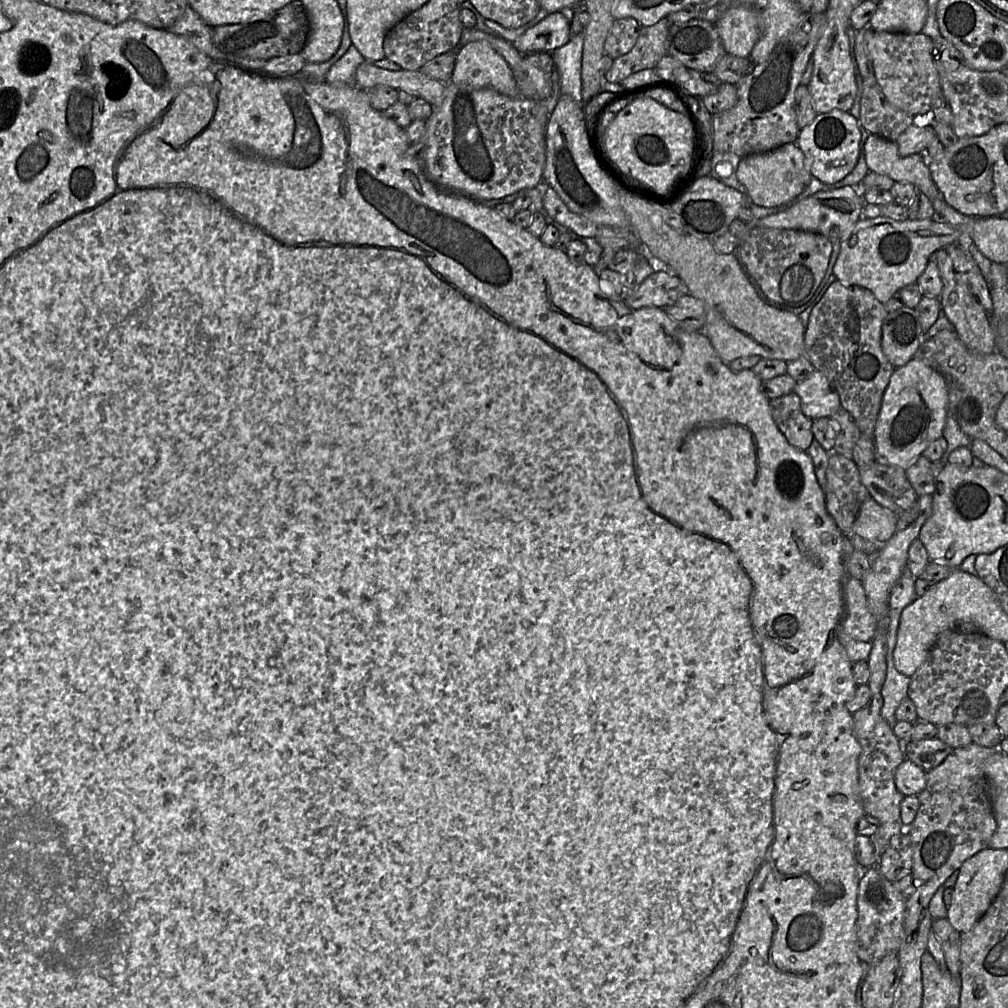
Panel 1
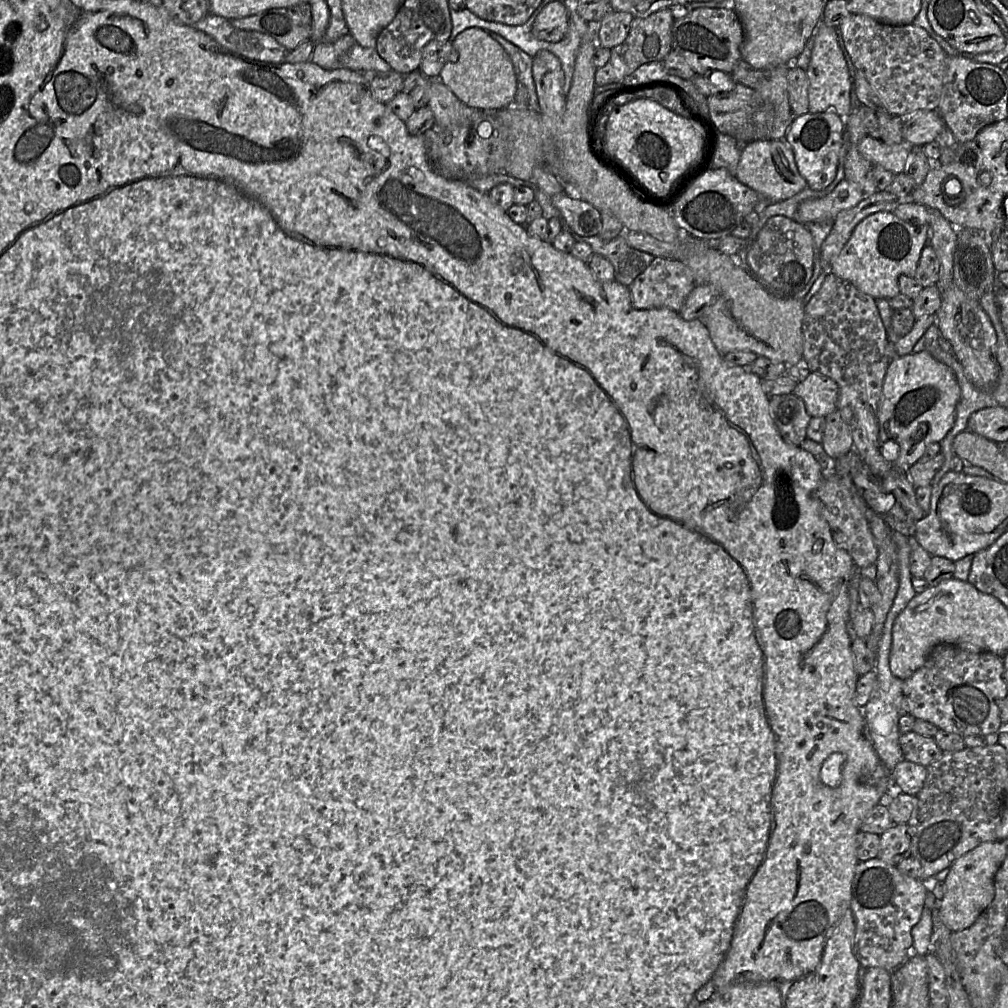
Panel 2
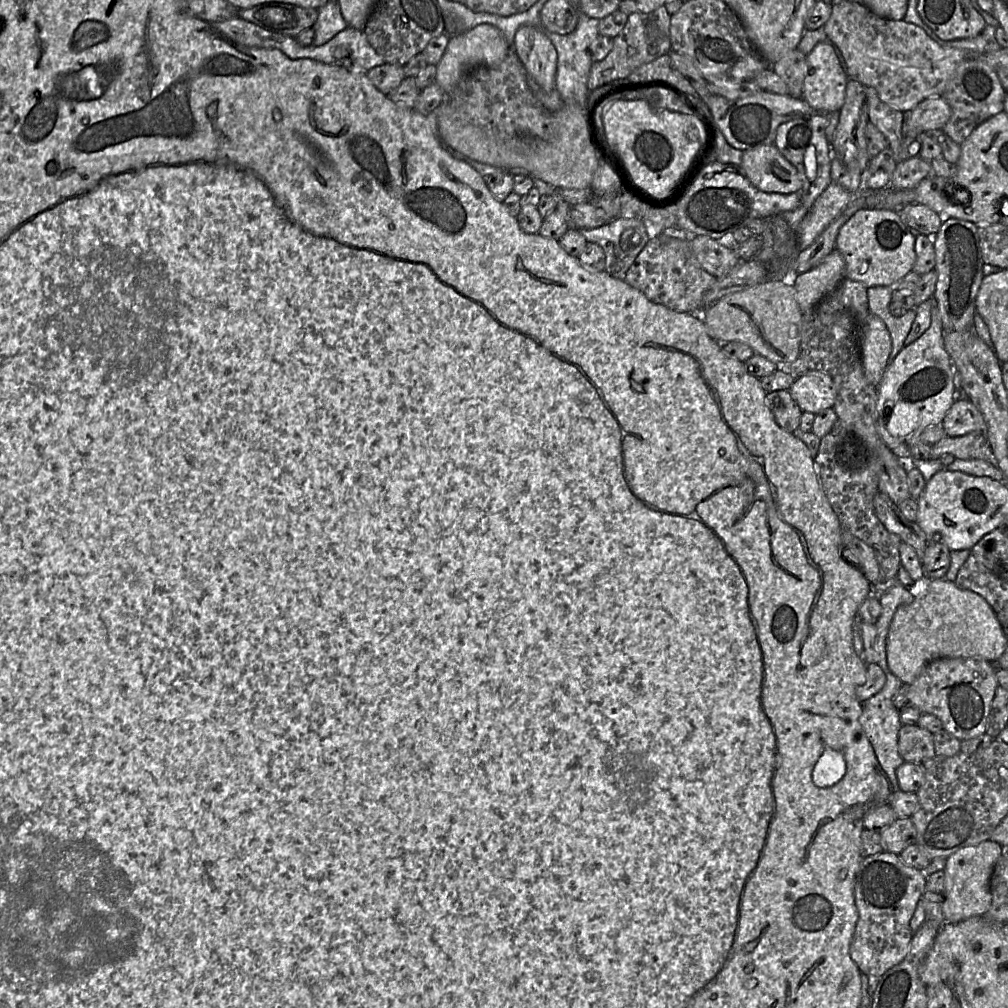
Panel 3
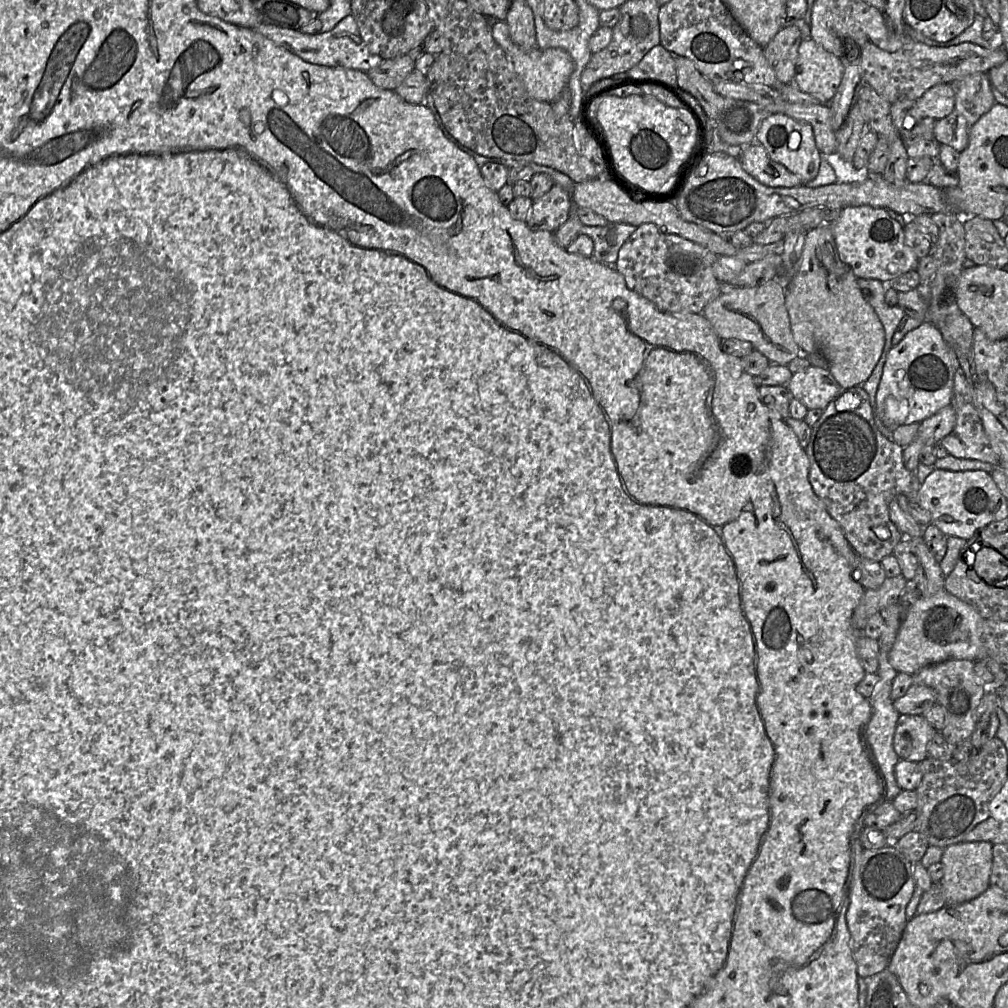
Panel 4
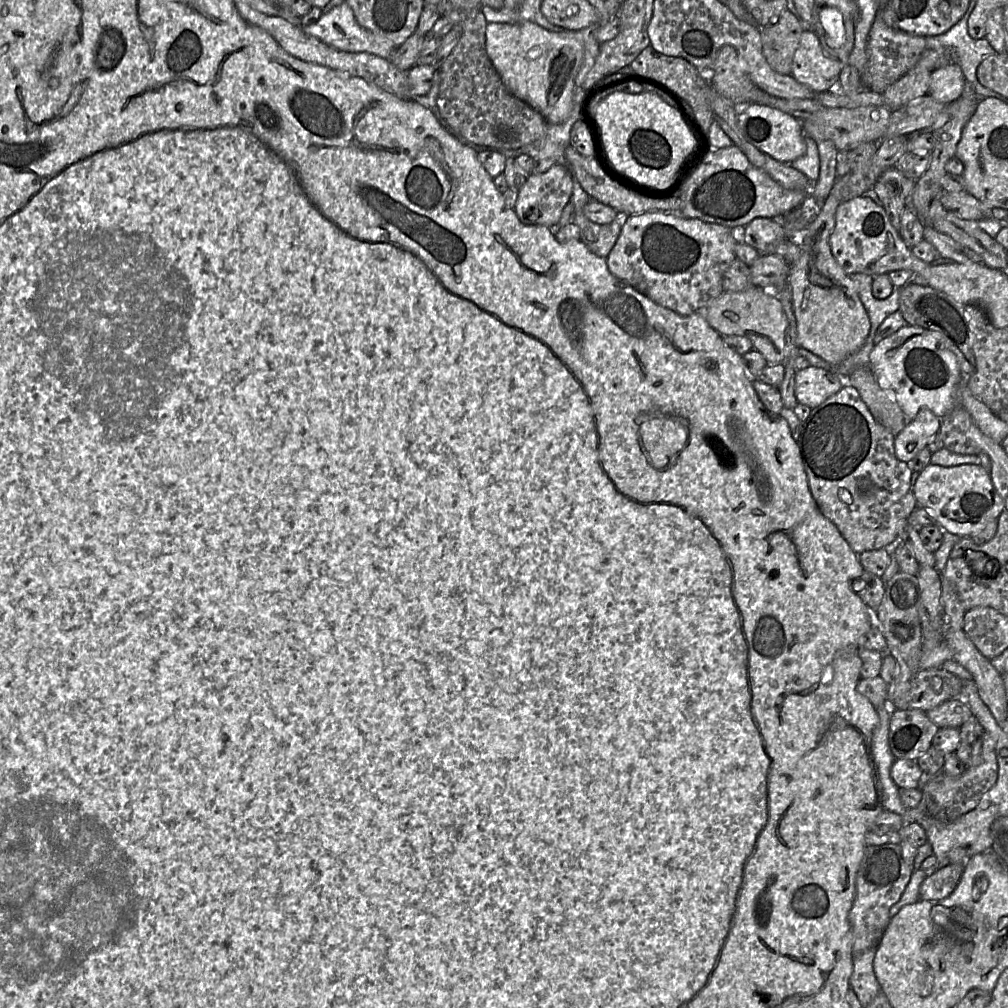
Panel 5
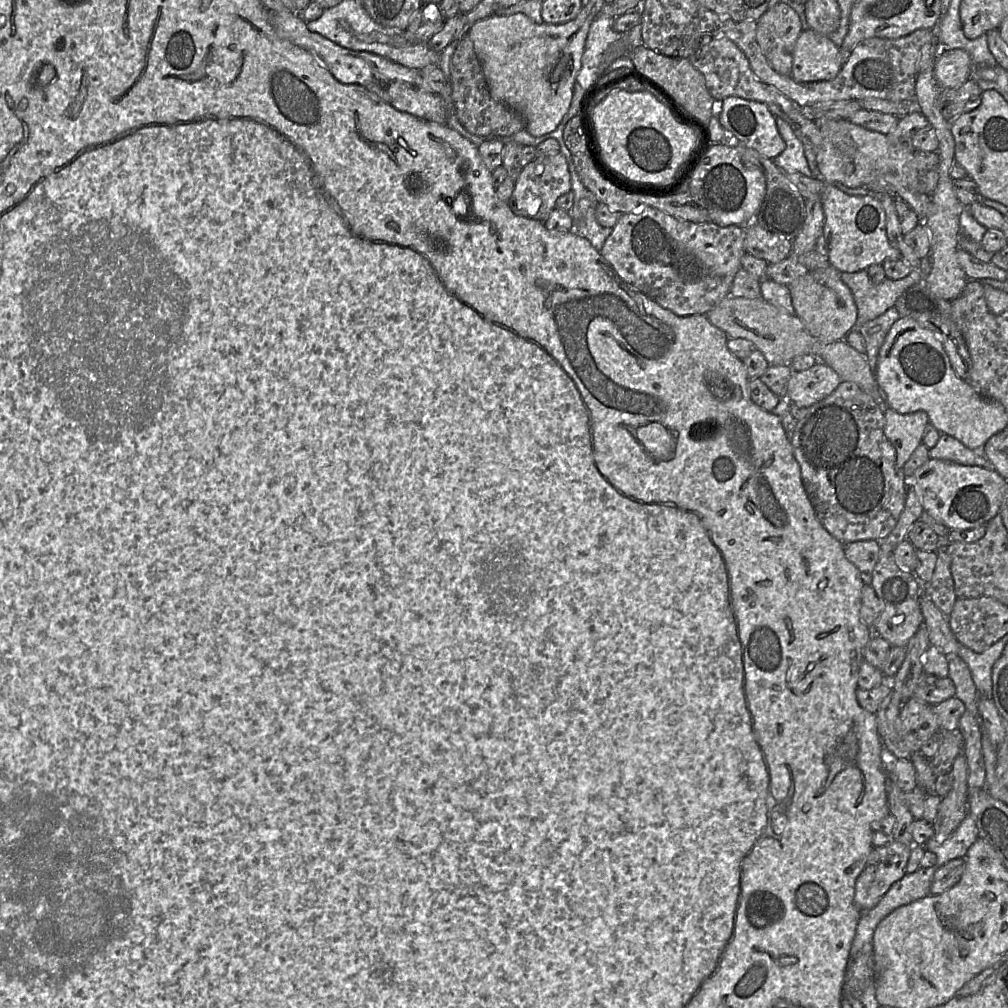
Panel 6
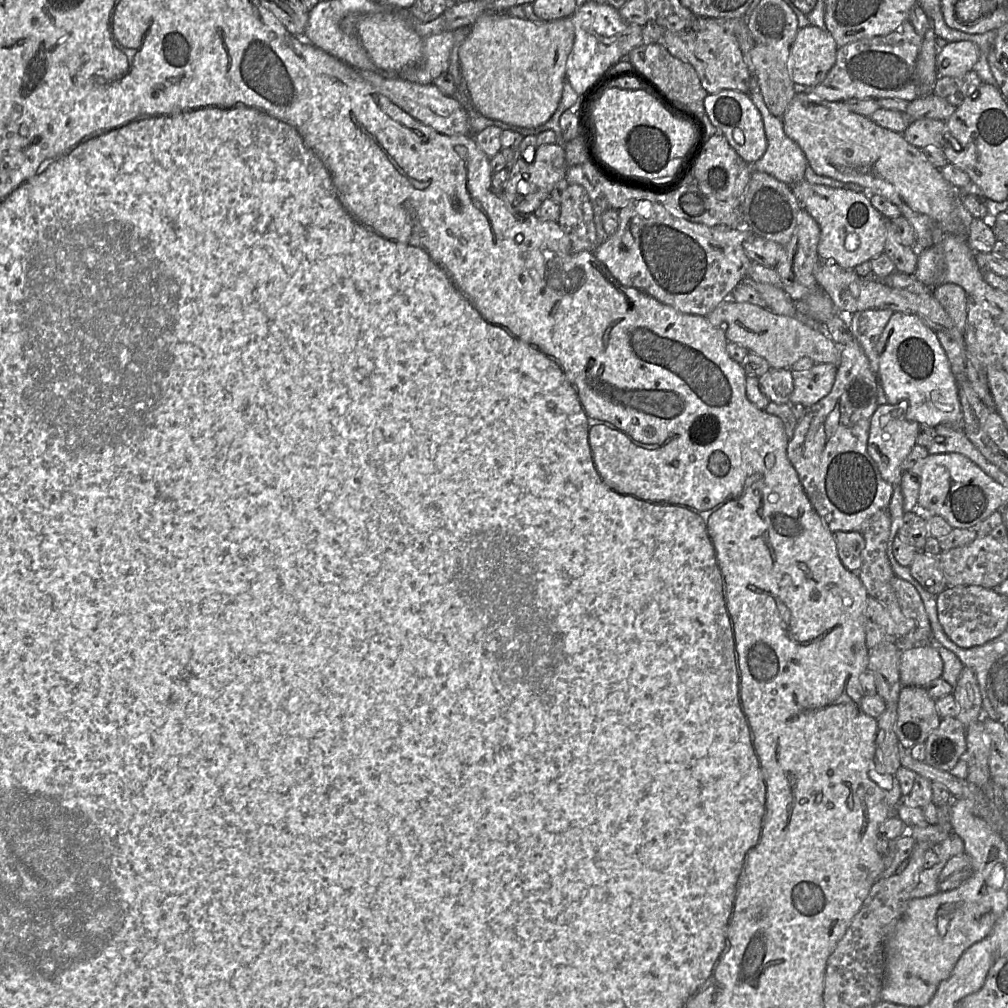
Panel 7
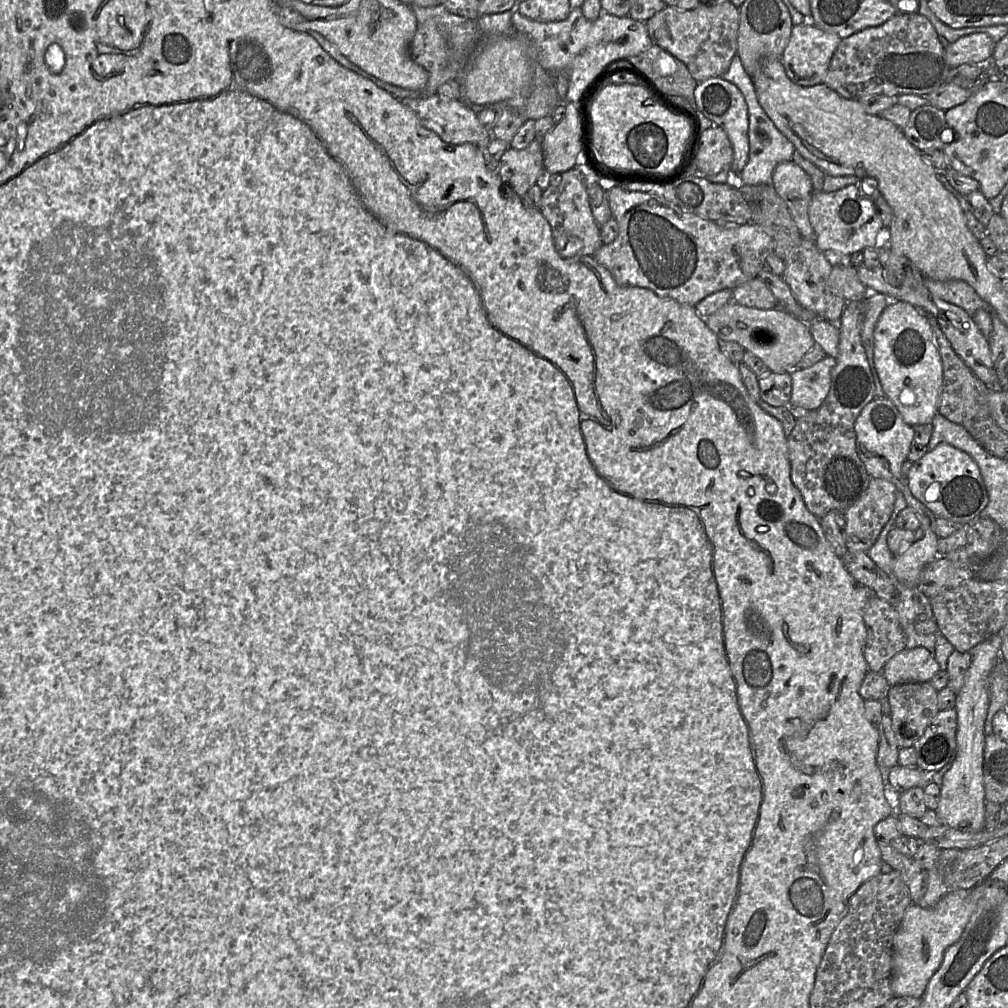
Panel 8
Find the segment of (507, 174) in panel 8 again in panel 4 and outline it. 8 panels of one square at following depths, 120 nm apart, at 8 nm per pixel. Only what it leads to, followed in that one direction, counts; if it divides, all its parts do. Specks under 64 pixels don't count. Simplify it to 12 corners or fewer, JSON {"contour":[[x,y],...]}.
{"contour":[[554,184],[532,200],[525,222],[534,231],[554,232],[574,204]]}

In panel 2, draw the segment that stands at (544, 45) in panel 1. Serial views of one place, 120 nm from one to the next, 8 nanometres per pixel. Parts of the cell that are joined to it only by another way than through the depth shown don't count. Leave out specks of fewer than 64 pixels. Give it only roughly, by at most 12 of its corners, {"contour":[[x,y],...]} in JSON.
{"contour":[[561,1],[549,2],[532,27],[539,40],[557,43],[569,30]]}

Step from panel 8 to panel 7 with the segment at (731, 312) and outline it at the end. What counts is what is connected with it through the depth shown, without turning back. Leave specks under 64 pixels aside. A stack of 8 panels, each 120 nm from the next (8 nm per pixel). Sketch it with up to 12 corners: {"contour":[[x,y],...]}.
{"contour":[[725,300],[706,318],[728,342],[790,368],[836,366],[837,345],[815,321]]}

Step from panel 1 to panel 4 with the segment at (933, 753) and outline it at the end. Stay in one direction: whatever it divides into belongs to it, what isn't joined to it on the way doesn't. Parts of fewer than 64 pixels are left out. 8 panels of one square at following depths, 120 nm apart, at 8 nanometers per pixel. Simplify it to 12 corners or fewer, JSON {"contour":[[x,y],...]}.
{"contour":[[900,714],[893,747],[921,762],[937,730],[923,715]]}

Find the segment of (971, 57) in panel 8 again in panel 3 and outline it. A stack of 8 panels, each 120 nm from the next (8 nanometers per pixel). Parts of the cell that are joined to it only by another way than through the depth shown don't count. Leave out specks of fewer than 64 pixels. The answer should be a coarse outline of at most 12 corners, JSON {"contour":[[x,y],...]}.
{"contour":[[942,96],[921,101],[904,115],[908,129],[944,127],[951,108]]}

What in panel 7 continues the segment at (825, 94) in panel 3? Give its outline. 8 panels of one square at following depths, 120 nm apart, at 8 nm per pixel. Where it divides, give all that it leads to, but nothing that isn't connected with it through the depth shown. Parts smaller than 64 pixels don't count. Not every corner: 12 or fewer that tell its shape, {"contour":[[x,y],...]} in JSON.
{"contour":[[800,28],[789,72],[799,89],[821,83],[838,46],[822,28]]}

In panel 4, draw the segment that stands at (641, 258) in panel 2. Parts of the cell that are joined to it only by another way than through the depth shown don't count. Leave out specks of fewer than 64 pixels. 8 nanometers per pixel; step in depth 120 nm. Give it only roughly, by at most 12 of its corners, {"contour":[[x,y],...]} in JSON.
{"contour":[[575,209],[569,217],[579,234],[594,245],[592,258],[615,267],[619,249],[636,227],[615,222],[581,223]]}

